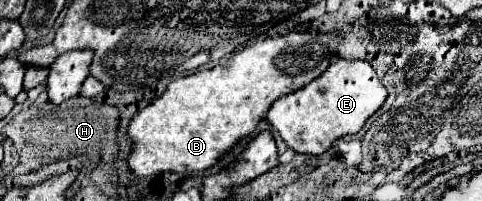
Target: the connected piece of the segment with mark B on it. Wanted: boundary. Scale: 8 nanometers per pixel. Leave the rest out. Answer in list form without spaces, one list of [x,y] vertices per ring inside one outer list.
[[[289,32],[287,36],[267,38],[243,48],[229,60],[229,64],[217,64],[211,70],[199,70],[171,82],[157,100],[147,104],[143,110],[137,110],[129,122],[127,136],[131,142],[131,154],[127,158],[127,166],[131,170],[133,184],[159,172],[199,172],[211,168],[223,152],[235,146],[239,138],[255,130],[279,96],[299,90],[329,66],[331,56],[337,52],[337,40],[339,36],[335,34]]]

